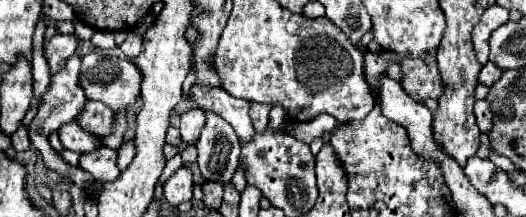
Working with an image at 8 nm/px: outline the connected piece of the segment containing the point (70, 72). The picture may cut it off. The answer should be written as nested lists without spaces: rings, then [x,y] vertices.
[[[72,55],[72,57],[66,61],[66,67],[64,67],[60,73],[52,75],[52,83],[50,83],[48,93],[44,95],[42,107],[38,109],[36,117],[34,117],[32,123],[28,125],[28,137],[30,137],[32,147],[34,147],[36,151],[40,151],[40,155],[42,155],[42,159],[44,159],[44,165],[46,165],[48,169],[54,169],[56,173],[60,173],[60,175],[64,175],[64,177],[70,177],[70,181],[72,181],[74,185],[78,185],[80,189],[86,189],[86,187],[90,187],[90,185],[94,183],[94,177],[92,177],[88,171],[80,169],[80,167],[74,167],[74,169],[72,169],[72,167],[50,147],[50,141],[48,141],[48,135],[54,133],[60,125],[74,121],[74,119],[82,113],[82,109],[84,109],[84,105],[86,105],[86,101],[88,101],[88,97],[82,93],[82,87],[78,85],[78,71],[80,71],[80,59],[78,59],[78,55]]]

